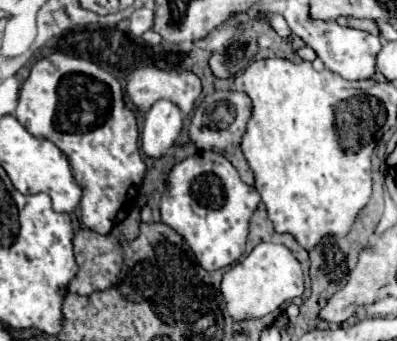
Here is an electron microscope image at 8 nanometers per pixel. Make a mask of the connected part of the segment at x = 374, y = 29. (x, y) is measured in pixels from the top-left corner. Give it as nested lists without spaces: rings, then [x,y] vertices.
[[[348,17],[348,27],[352,29],[360,29],[360,31],[366,31],[366,33],[372,33],[372,35],[378,35],[378,25],[374,21],[368,21],[368,19],[354,19],[354,17]]]

